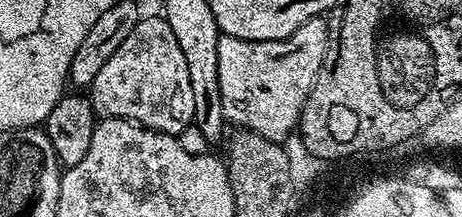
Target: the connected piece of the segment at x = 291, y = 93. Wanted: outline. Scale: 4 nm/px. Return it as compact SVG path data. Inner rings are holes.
M316 17L305 21L305 25L298 27L289 37L256 43L241 37L220 34L217 41L217 81L221 87L223 118L228 124L239 123L235 125L280 144L293 135L299 126L299 114L303 112L311 87L323 67L329 38L329 23L327 27L325 20L326 18Z

